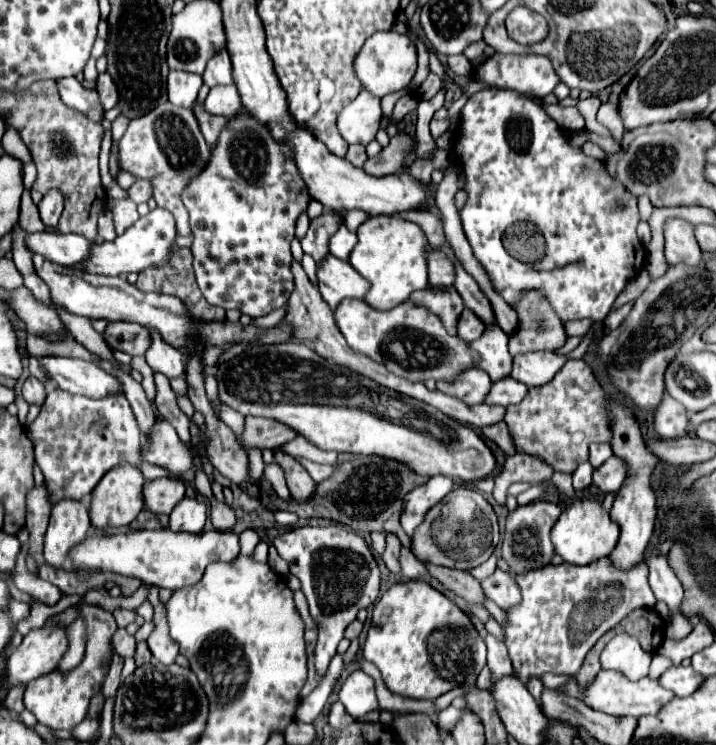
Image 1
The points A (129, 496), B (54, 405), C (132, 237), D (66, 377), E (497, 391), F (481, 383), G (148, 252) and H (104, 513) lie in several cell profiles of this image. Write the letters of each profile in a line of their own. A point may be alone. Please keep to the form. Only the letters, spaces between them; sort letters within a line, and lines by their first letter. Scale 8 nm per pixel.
A H
B
C G
D
E
F

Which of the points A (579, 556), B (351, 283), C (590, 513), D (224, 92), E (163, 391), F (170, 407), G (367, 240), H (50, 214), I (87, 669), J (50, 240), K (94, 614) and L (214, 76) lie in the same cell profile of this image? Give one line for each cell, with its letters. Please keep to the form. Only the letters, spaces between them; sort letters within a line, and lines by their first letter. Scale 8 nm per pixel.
A C
B
D
E F
G
H
I K
J
L

